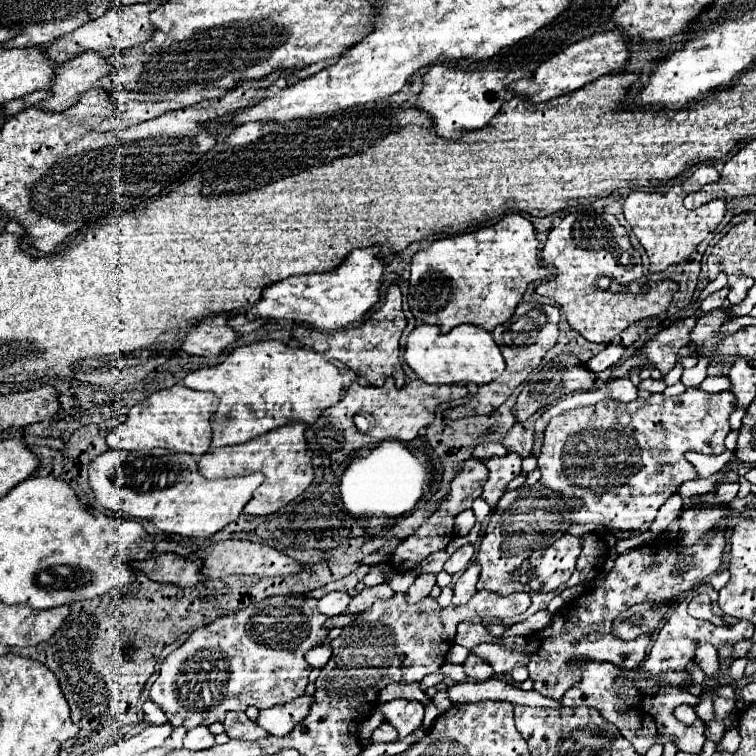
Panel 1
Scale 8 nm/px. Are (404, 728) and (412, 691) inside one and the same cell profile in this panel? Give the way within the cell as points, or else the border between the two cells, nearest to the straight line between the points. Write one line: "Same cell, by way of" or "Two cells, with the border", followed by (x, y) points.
Two cells, with the border (378, 702), (386, 703), (387, 701), (392, 701), (395, 699), (404, 699), (418, 701), (419, 703), (422, 703), (424, 706)

